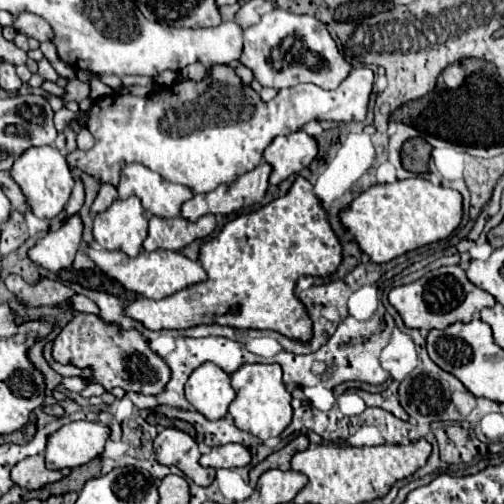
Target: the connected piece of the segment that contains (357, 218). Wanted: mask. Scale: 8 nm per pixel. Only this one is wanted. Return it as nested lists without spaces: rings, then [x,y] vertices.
[[[411,177],[411,179],[395,181],[389,185],[373,185],[367,191],[363,191],[349,205],[347,211],[341,211],[341,223],[353,233],[361,251],[367,253],[373,263],[387,263],[399,255],[405,255],[407,251],[413,251],[417,247],[423,247],[423,245],[449,237],[459,227],[461,217],[463,217],[461,193],[455,189],[433,185],[431,181],[427,181],[423,177]]]

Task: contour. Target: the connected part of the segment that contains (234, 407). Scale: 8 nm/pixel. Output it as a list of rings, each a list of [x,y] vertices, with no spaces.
[[[277,363],[243,365],[241,369],[237,369],[231,375],[231,387],[235,389],[237,397],[229,405],[228,412],[239,429],[245,429],[245,431],[253,433],[255,437],[267,441],[271,437],[277,437],[291,423],[291,415],[293,415],[291,395],[285,389],[281,377],[283,377],[283,371]]]

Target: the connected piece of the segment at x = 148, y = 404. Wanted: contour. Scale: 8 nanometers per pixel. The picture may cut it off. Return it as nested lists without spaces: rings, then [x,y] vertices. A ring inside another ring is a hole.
[[[127,393],[125,397],[131,399],[133,405],[139,407],[139,409],[157,409],[159,407],[159,401],[155,397],[145,397],[141,393]]]

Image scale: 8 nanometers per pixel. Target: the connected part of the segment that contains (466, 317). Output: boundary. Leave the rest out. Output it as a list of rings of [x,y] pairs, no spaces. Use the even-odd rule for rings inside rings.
[[[451,265],[429,271],[415,283],[393,287],[389,293],[389,303],[397,309],[397,313],[401,315],[403,323],[409,329],[431,331],[431,329],[445,329],[457,321],[469,323],[479,315],[483,307],[493,307],[495,299],[487,291],[475,287],[459,265]]]

